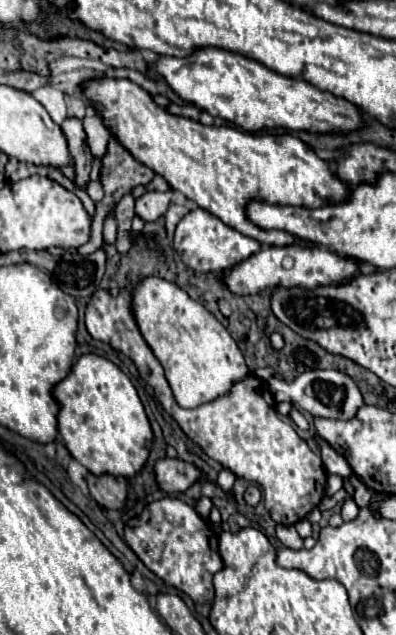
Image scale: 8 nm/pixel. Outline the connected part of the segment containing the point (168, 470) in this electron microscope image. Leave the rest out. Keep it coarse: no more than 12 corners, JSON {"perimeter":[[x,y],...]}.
{"perimeter":[[180,458],[154,462],[162,492],[186,492],[202,470]]}

